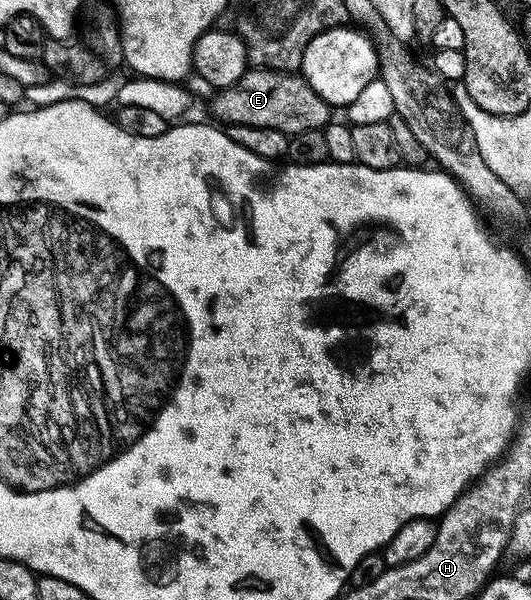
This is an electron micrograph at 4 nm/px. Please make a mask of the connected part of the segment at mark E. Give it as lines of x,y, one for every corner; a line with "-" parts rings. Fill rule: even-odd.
248,68
237,84
226,86
210,99
211,110
227,126
252,126
253,128
277,128
288,136
306,130
322,130
332,121
333,110
313,88
295,72

